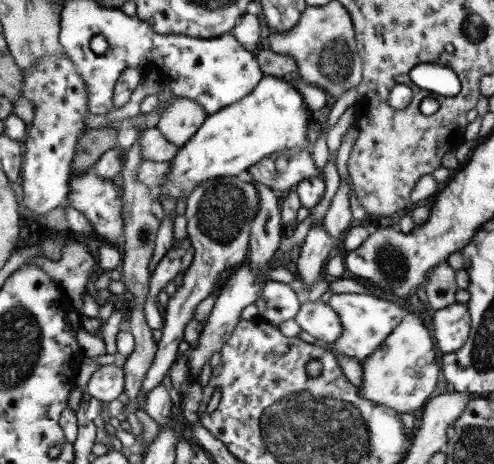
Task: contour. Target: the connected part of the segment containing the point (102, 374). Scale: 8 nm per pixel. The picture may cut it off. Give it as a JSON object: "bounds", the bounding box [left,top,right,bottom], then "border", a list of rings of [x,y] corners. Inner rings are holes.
{"bounds":[88,365,126,403],"border":[[[101,365],[99,371],[91,377],[88,391],[91,396],[104,403],[114,403],[126,390],[126,372],[124,367],[114,365]]]}

